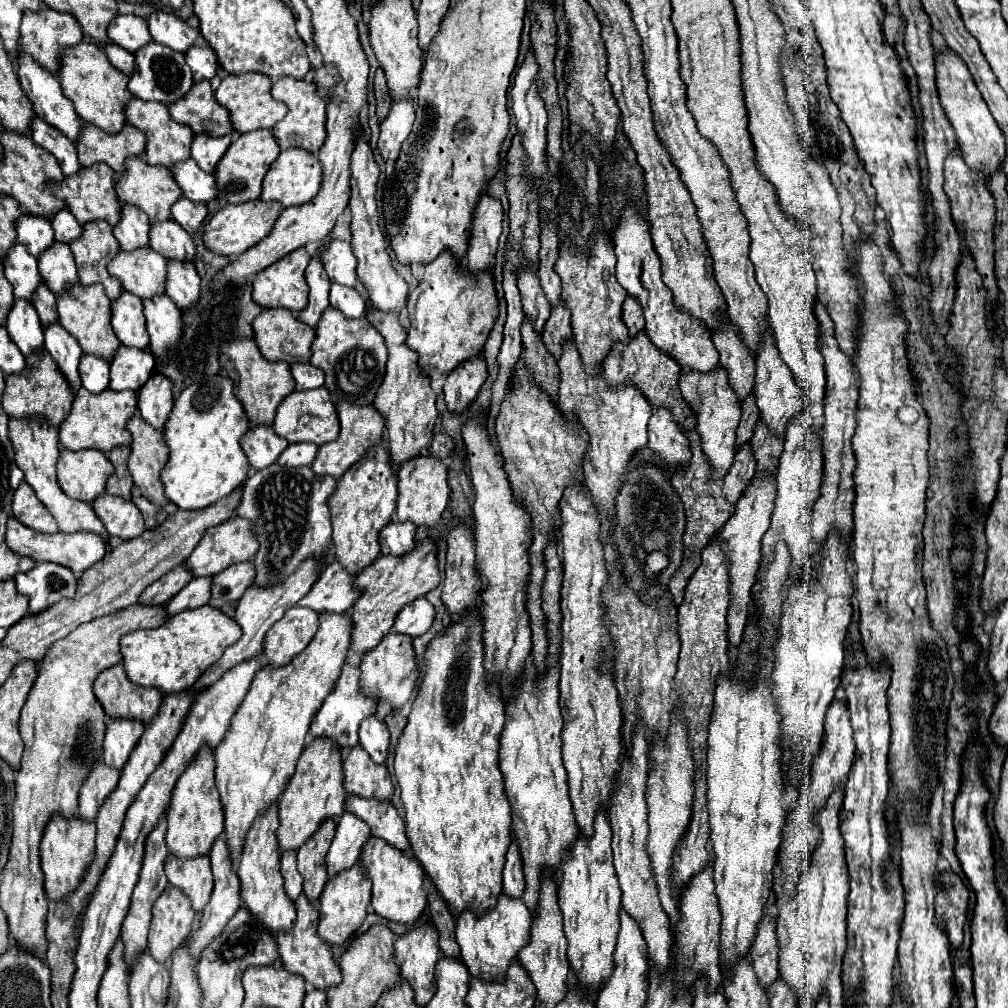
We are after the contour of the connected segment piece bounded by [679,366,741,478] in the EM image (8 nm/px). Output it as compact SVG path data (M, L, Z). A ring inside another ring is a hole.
M721 366L713 368L711 372L687 370L679 378L679 390L697 414L697 428L699 428L699 434L703 440L703 452L707 454L709 462L715 468L713 476L717 476L717 478L725 476L725 472L729 472L729 468L733 464L735 430L737 430L737 424L741 418L741 402L739 402L737 392L729 384L727 370L723 370Z

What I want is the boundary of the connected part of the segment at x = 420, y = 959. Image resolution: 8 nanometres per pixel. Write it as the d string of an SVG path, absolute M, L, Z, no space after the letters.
M427 922L411 928L395 942L395 962L401 968L401 978L415 988L419 1006L425 1006L435 994L435 964L439 958L435 928Z

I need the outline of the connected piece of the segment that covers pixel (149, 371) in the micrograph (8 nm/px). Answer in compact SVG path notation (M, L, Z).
M121 346L111 360L111 390L139 390L153 376L155 358L149 350Z

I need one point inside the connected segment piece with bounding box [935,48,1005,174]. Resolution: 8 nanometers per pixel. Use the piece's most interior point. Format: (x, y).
(978, 136)

